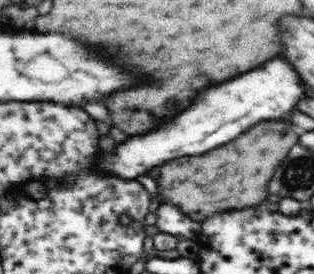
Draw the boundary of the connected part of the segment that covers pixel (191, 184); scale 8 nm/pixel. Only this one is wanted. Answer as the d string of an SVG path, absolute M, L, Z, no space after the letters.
M264 121L252 126L248 132L240 134L236 140L206 152L204 156L192 156L192 158L180 158L164 164L160 168L160 178L158 178L158 198L160 203L171 203L174 208L183 212L187 219L203 222L212 215L218 215L224 210L240 210L240 208L250 208L261 206L269 196L266 192L268 178L272 176L274 168L286 158L290 148L298 142L298 134L294 134L294 128L284 128L284 123L278 121Z

